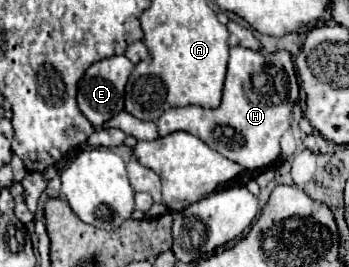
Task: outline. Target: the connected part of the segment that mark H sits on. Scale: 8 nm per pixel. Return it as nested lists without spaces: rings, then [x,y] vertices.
[[[236,46],[230,48],[222,104],[214,110],[204,110],[200,106],[166,110],[158,120],[158,132],[160,136],[178,130],[188,132],[224,158],[238,162],[248,170],[260,170],[278,160],[280,138],[290,128],[294,104],[298,104],[298,80],[290,54],[286,50],[262,54]]]

